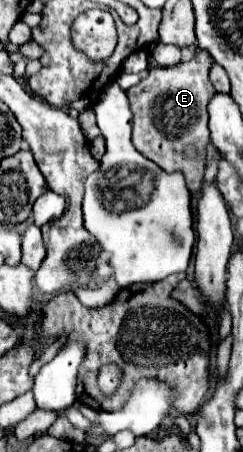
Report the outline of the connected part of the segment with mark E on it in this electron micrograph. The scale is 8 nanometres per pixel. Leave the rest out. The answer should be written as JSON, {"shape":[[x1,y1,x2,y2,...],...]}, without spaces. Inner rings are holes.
{"shape":[[202,48,196,50,194,58,188,62,180,62,168,68,150,68,148,76,142,78,136,86,128,88,128,102,134,114,132,120,132,144,144,154,148,160,156,162,166,172,180,170,186,176,186,184,192,194,202,188,202,176,206,170,206,148,210,142,208,130,208,102,216,94,216,88,210,82,212,58],[162,100,162,130,156,128,154,122,154,104],[188,146,196,146,200,156,188,158,184,152]]}

